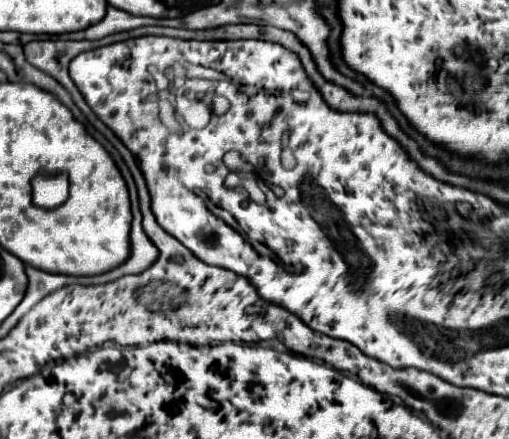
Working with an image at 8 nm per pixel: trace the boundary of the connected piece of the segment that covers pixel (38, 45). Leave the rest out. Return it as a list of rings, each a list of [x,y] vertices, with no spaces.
[[[143,26],[143,28],[135,28],[129,32],[119,32],[113,36],[107,36],[103,40],[93,40],[93,42],[65,42],[65,40],[35,40],[25,44],[25,56],[27,62],[33,64],[35,68],[47,72],[49,76],[53,76],[59,84],[65,86],[65,90],[71,94],[71,98],[75,100],[75,104],[81,110],[87,110],[87,102],[83,100],[81,92],[77,90],[77,86],[73,84],[73,80],[67,76],[67,66],[69,62],[85,52],[85,50],[93,50],[97,46],[103,44],[111,44],[111,42],[119,42],[119,40],[127,40],[127,38],[135,38],[135,36],[147,36],[151,34],[151,26]]]

